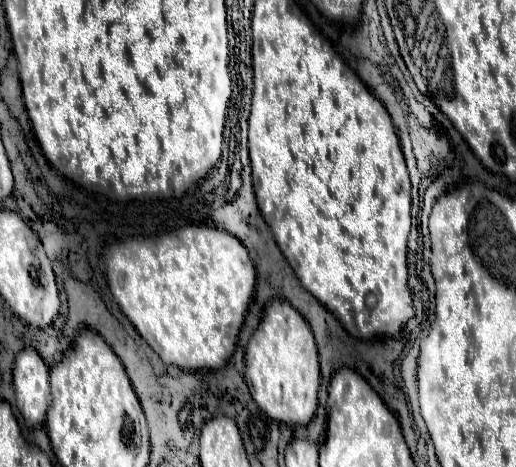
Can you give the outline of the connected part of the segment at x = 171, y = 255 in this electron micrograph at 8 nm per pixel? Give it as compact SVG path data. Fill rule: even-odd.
M184 225L162 235L130 239L126 245L112 245L104 251L102 271L124 315L164 363L192 371L226 365L234 353L238 331L244 323L256 281L256 271L248 251L234 235L210 225Z

